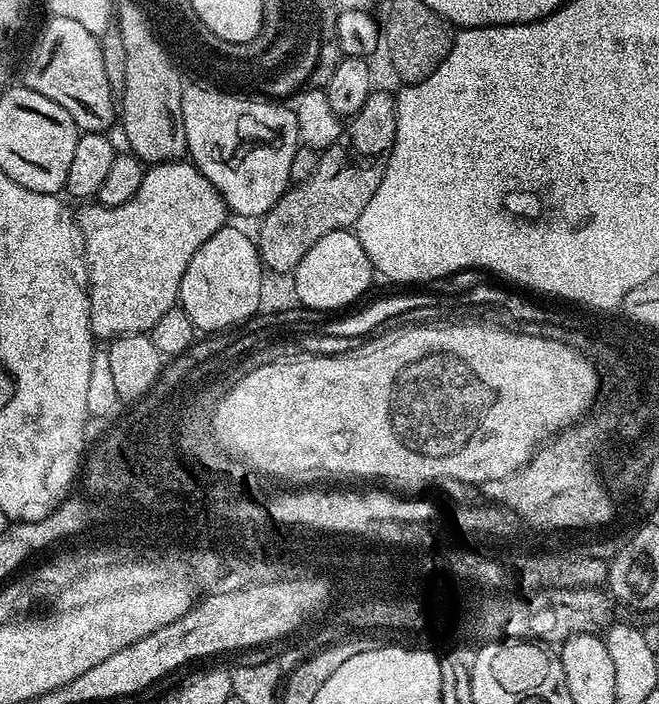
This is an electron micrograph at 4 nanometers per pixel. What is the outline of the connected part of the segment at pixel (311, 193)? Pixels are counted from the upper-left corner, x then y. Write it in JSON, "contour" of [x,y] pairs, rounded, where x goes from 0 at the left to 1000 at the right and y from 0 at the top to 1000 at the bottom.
{"contour":[[[517,186],[514,196],[486,216],[480,244],[467,256],[439,266],[431,280],[393,314],[392,351],[399,379],[408,388],[442,389],[483,338],[514,324],[533,325],[549,298],[555,298],[555,287],[568,281],[593,217],[595,209],[571,196],[528,196]]]}

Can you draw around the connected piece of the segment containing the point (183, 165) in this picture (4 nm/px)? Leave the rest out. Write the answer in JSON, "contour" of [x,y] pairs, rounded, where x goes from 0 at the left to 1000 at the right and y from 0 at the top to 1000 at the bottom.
{"contour":[[[284,226],[232,233],[209,264],[209,276],[185,293],[161,295],[150,287],[134,287],[120,297],[118,311],[127,334],[126,354],[134,372],[134,402],[140,428],[140,469],[147,479],[205,477],[229,473],[234,457],[269,436],[276,389],[288,366],[328,328],[341,322],[349,303],[334,271]]]}

